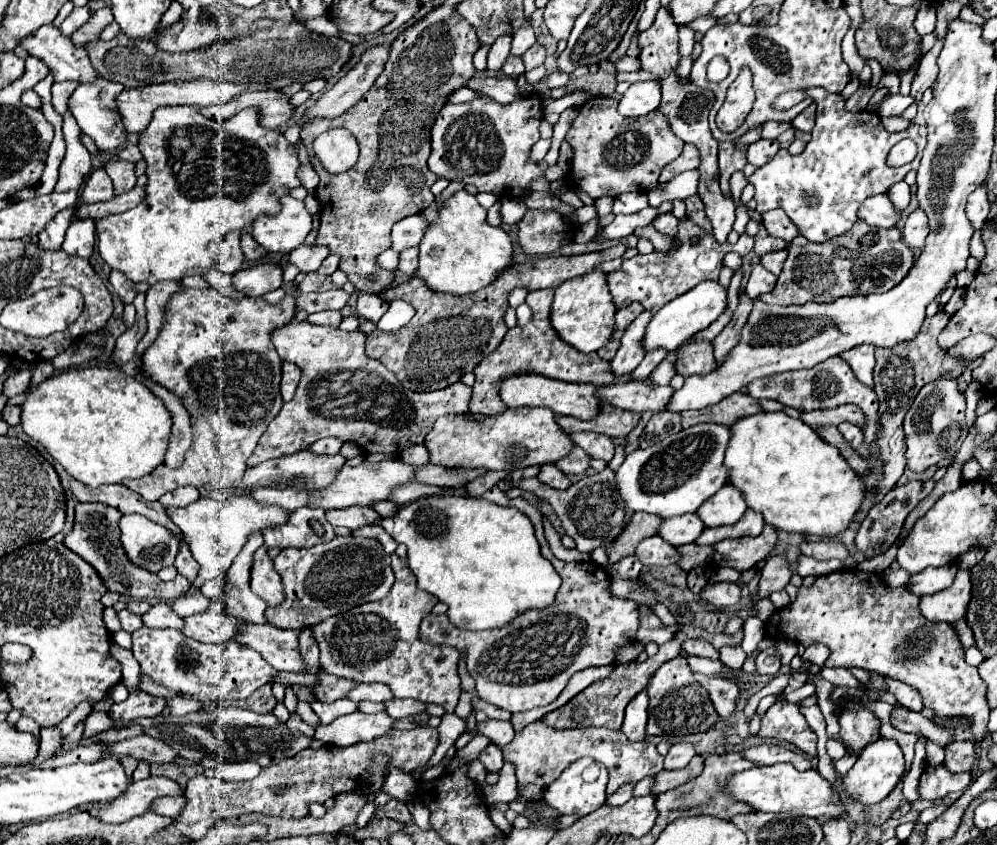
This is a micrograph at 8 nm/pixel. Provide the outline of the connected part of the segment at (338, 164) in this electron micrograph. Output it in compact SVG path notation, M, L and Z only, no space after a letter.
M330 129L320 133L314 141L314 151L328 173L348 171L358 161L356 137L346 129Z

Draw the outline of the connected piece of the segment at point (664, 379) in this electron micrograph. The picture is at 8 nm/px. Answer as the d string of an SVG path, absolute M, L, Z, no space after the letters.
M668 351L666 359L654 369L654 373L650 375L650 379L656 383L656 385L668 385L670 379L674 377L674 359L676 359L678 351Z

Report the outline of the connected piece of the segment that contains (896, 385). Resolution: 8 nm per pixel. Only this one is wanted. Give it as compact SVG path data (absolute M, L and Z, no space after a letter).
M938 311L938 315L924 319L924 325L922 325L920 333L916 335L916 339L902 343L894 349L876 349L874 391L880 401L880 423L882 423L882 431L876 439L876 443L880 445L880 459L884 463L884 479L880 481L880 497L878 499L882 499L882 495L894 487L894 483L898 481L898 477L902 475L902 471L906 467L906 457L904 457L906 437L902 431L902 421L904 421L906 411L910 409L910 403L914 401L914 397L922 389L922 385L926 385L946 373L960 377L968 368L962 361L950 355L946 349L938 347L936 339L942 333L942 329L946 327L948 319L950 317L944 311Z

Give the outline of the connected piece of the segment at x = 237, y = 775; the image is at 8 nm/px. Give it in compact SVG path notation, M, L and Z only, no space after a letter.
M244 761L244 763L222 763L216 767L216 777L224 781L246 781L254 779L260 773L260 765L254 761Z

